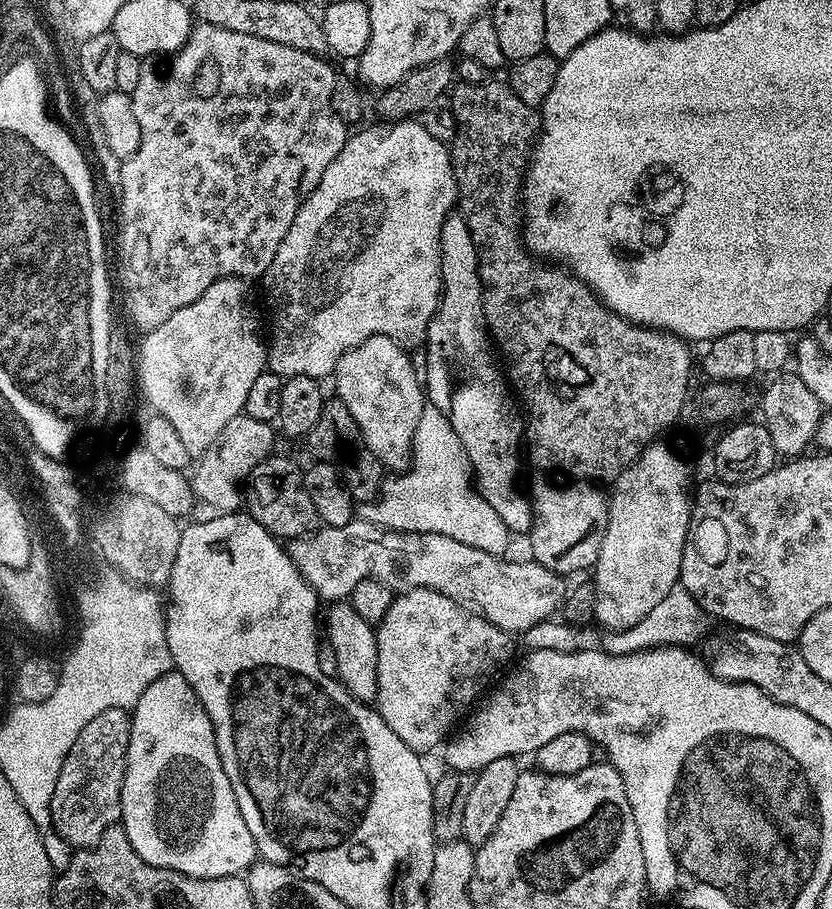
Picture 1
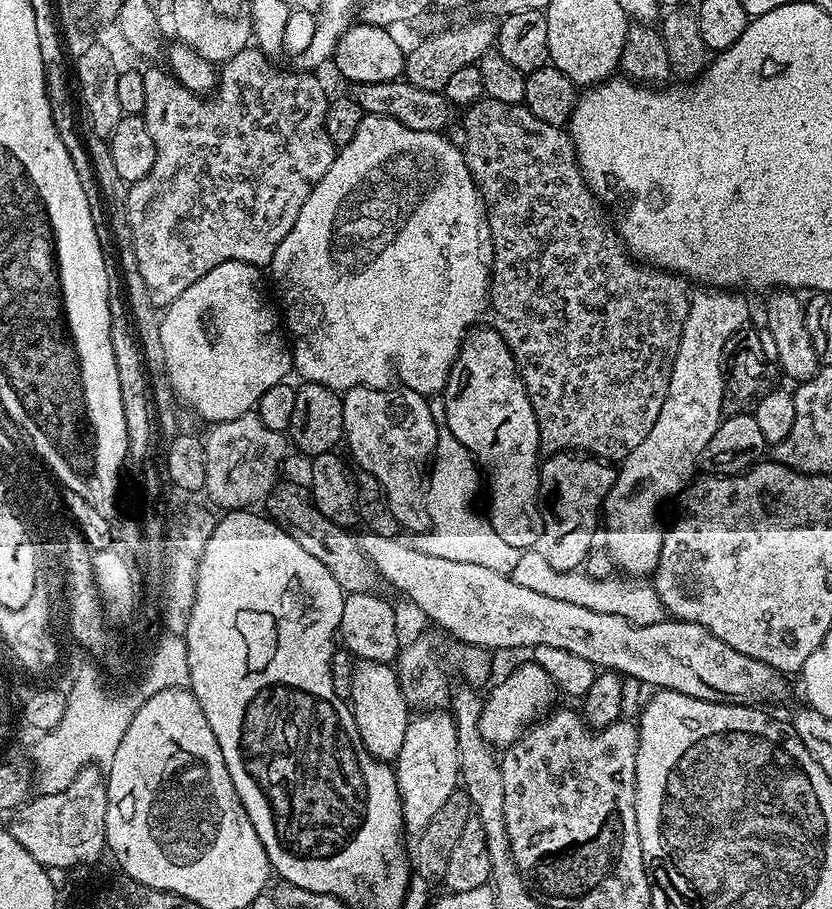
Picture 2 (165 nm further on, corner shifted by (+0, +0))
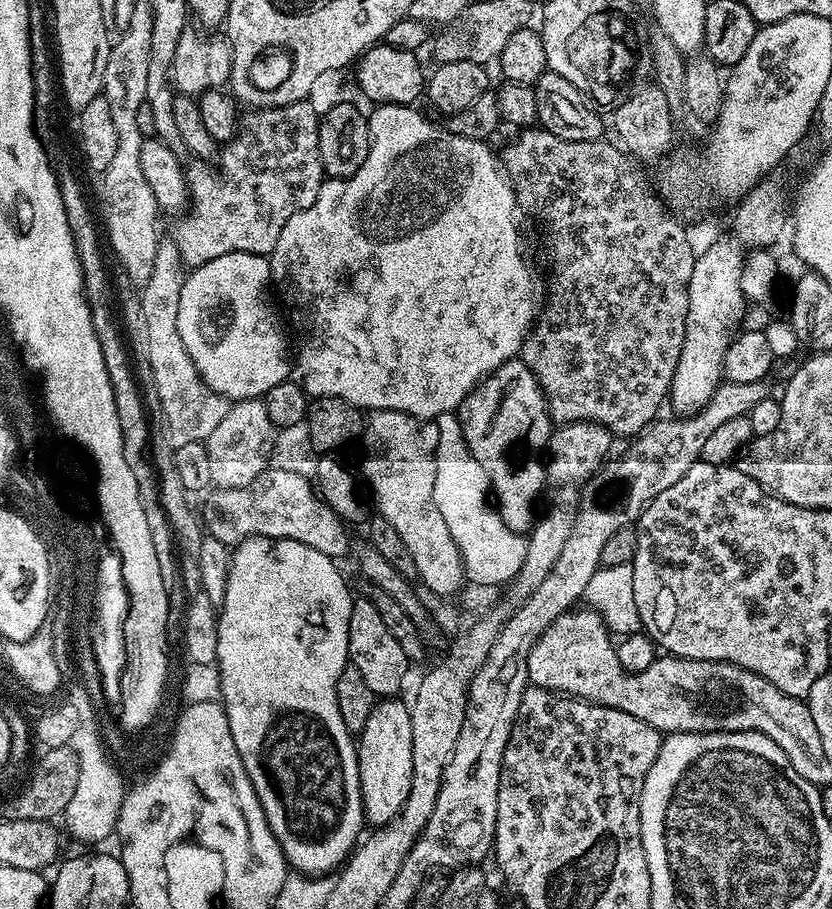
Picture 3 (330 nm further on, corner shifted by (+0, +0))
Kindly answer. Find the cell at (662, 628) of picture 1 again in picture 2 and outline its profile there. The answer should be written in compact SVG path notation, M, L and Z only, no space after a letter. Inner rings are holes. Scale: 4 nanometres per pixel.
M540 550L521 551L518 563L510 575L514 582L518 582L518 586L534 590L537 594L546 594L546 598L558 598L558 602L571 602L573 606L586 606L586 610L594 610L598 614L618 614L618 618L626 618L630 624L650 626L666 616L662 602L651 583L641 582L636 578L599 580L588 577L582 570L554 570L554 566L546 562L544 553Z

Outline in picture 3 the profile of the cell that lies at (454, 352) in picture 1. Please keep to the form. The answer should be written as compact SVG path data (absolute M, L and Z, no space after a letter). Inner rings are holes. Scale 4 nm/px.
M508 360L480 381L460 404L458 415L462 434L474 458L478 458L478 466L486 470L502 522L512 532L531 533L532 503L546 488L545 456L554 427L539 382L523 360Z

